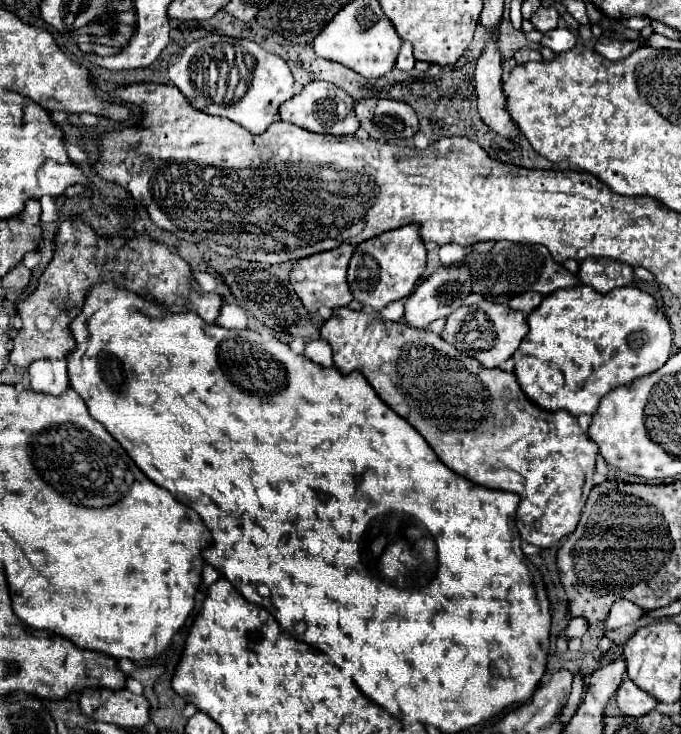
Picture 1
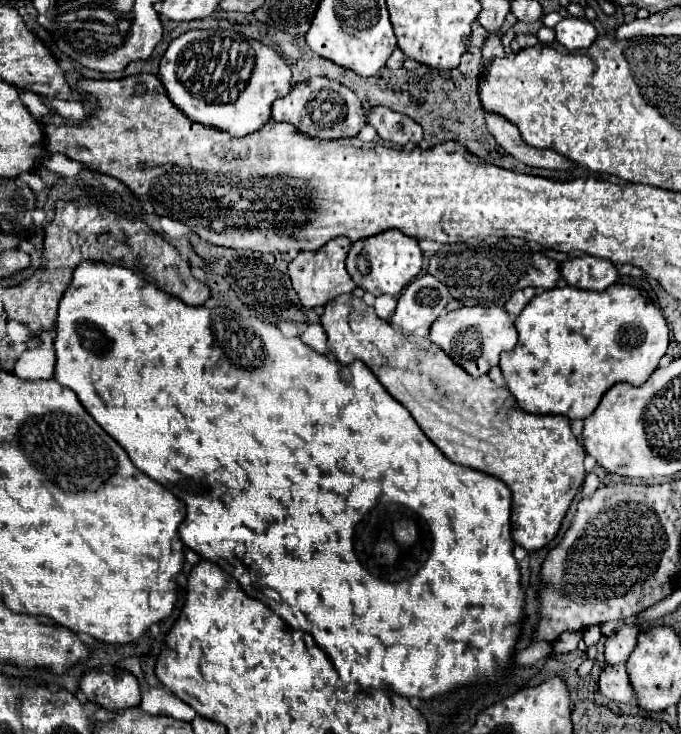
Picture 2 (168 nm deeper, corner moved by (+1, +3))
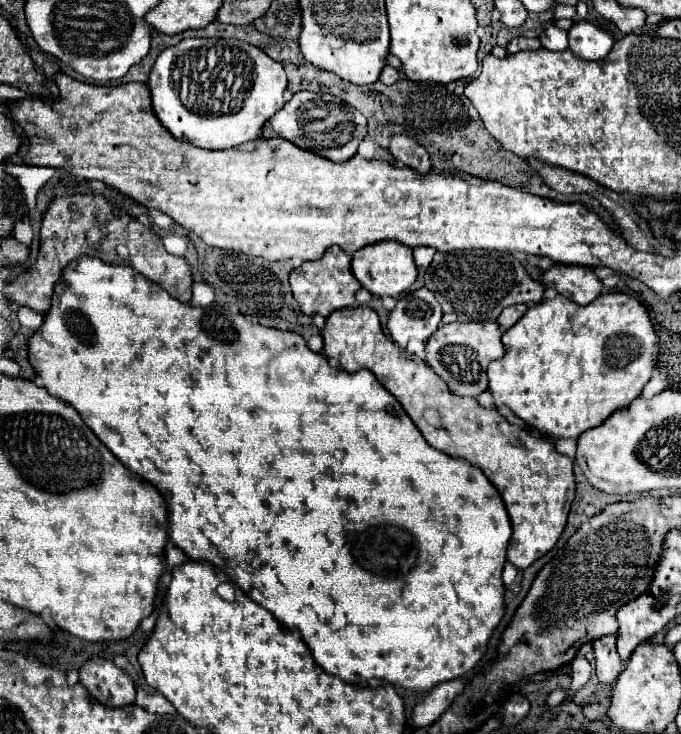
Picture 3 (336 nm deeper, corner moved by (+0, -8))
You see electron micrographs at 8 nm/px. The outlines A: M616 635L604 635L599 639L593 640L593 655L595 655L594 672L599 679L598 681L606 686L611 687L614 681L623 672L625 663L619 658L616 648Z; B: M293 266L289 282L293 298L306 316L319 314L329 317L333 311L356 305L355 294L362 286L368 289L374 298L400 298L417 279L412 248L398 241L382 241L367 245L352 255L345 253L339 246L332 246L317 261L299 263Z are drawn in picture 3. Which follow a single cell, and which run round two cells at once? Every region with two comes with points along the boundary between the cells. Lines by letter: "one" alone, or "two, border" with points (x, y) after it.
A: one
B: two, border (352, 255), (351, 270), (355, 278), (362, 285)

